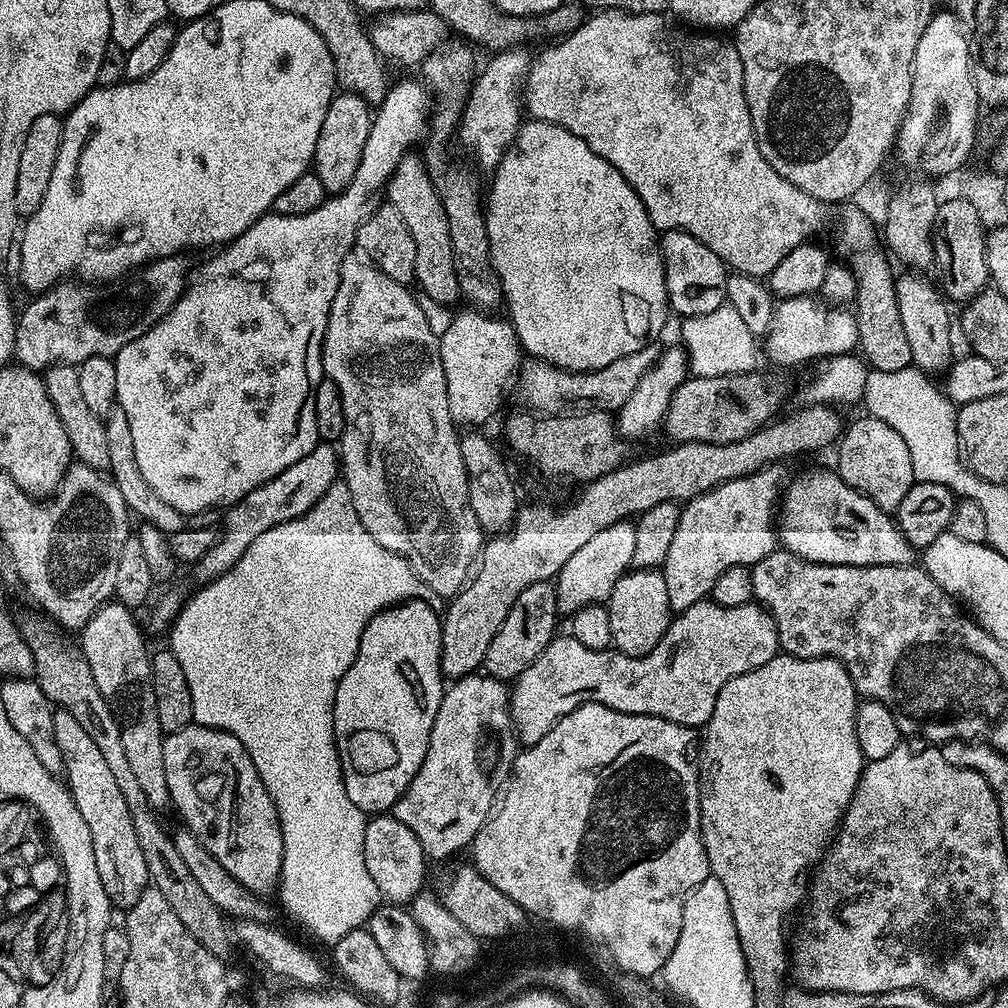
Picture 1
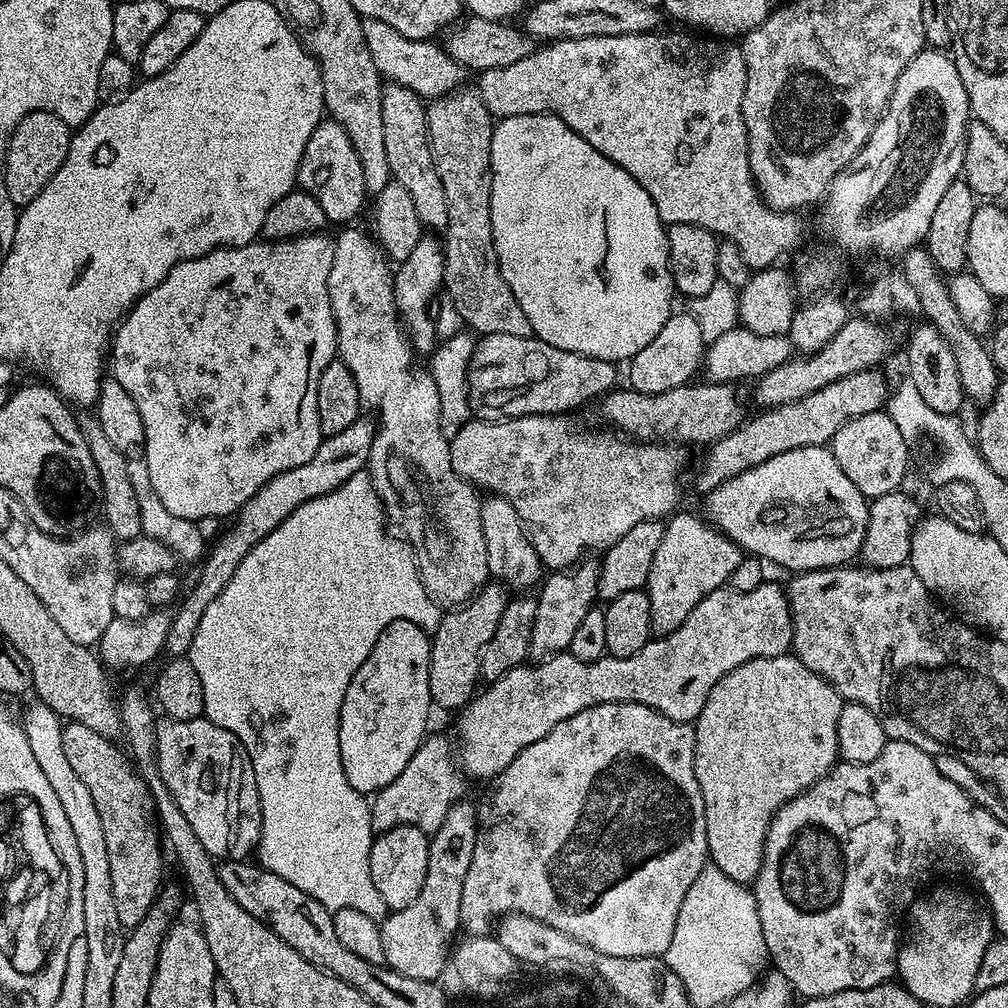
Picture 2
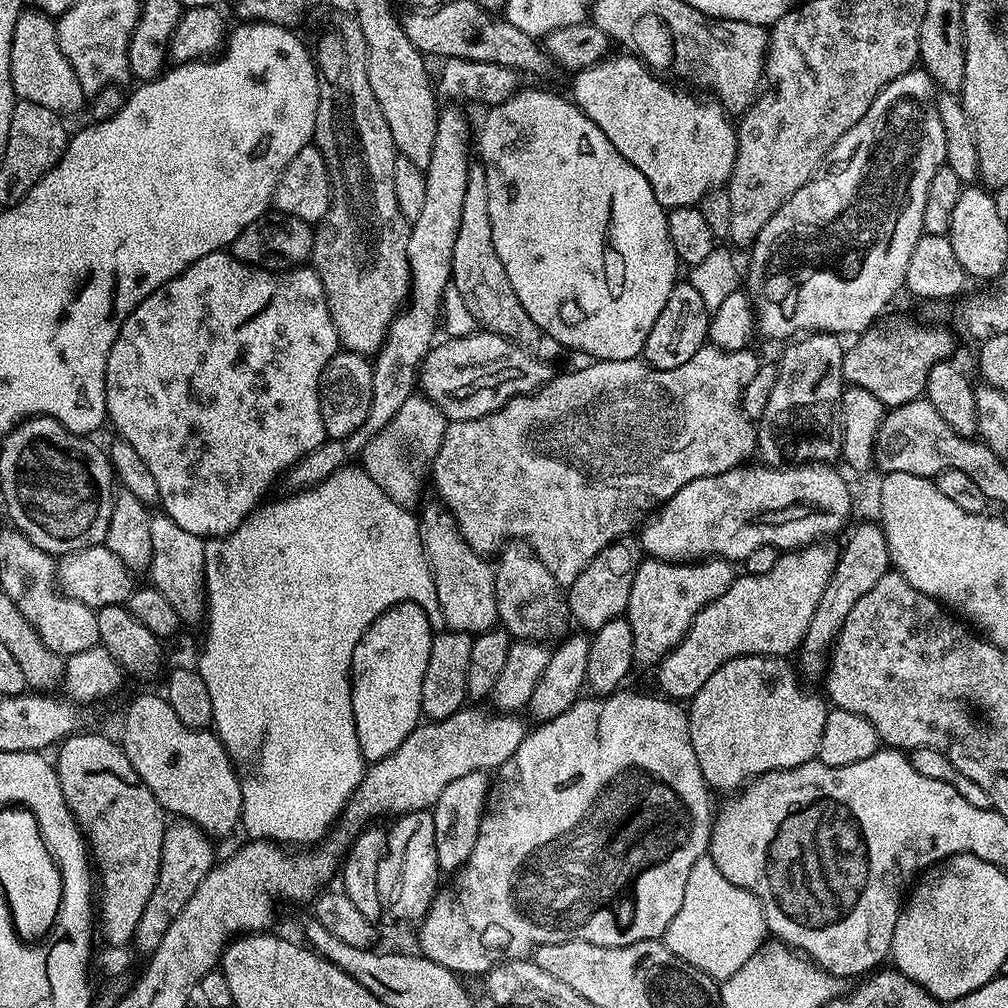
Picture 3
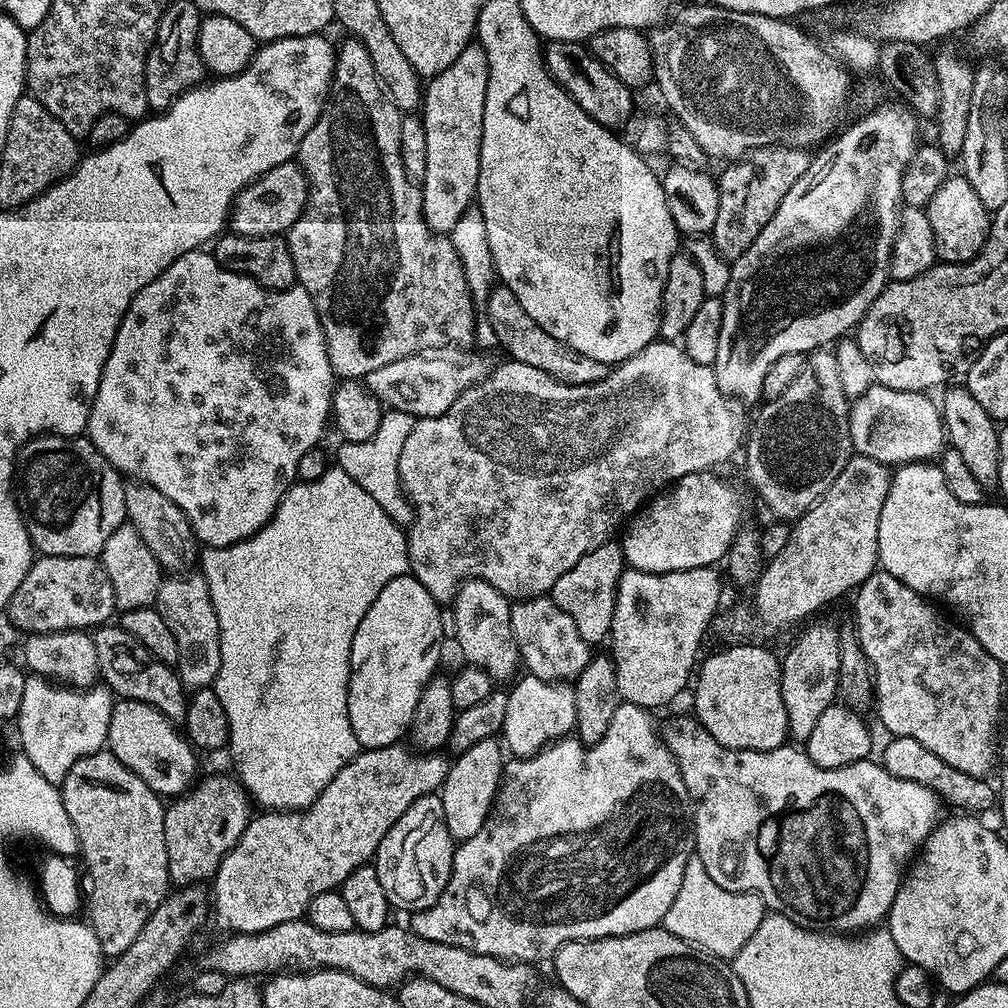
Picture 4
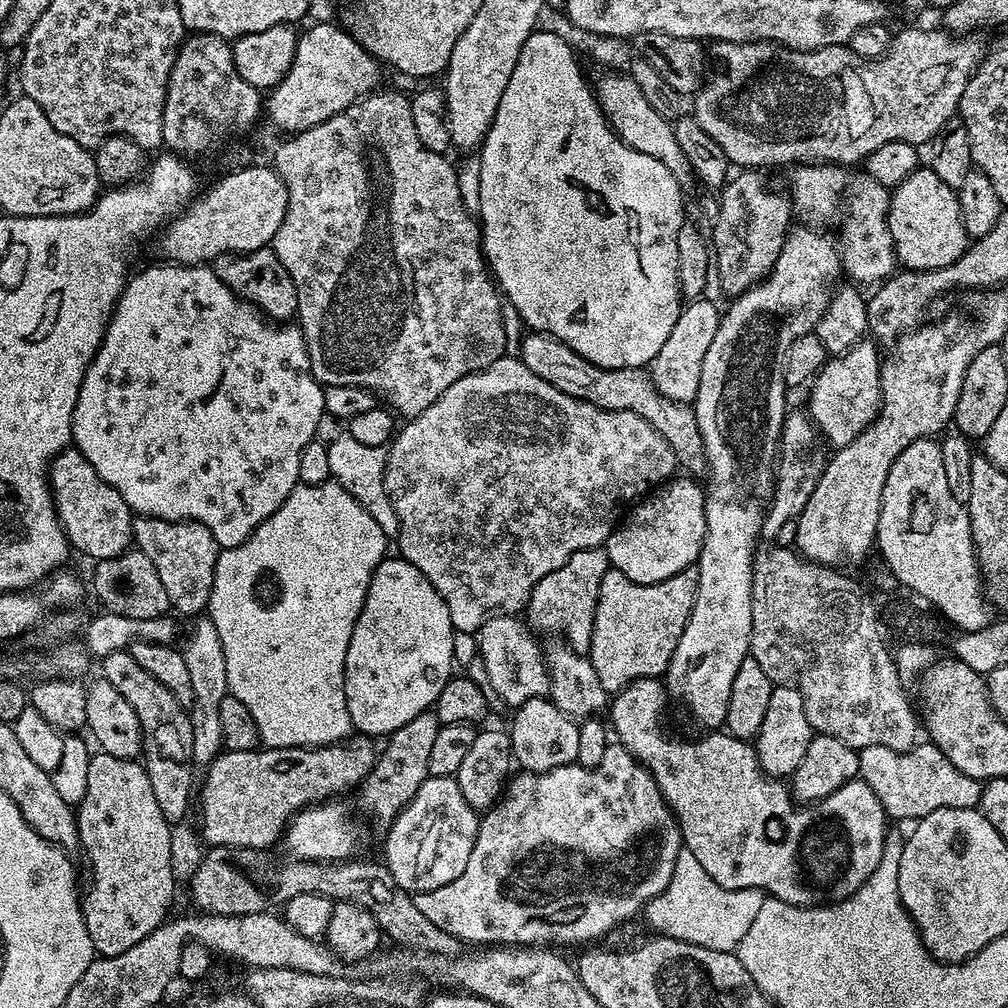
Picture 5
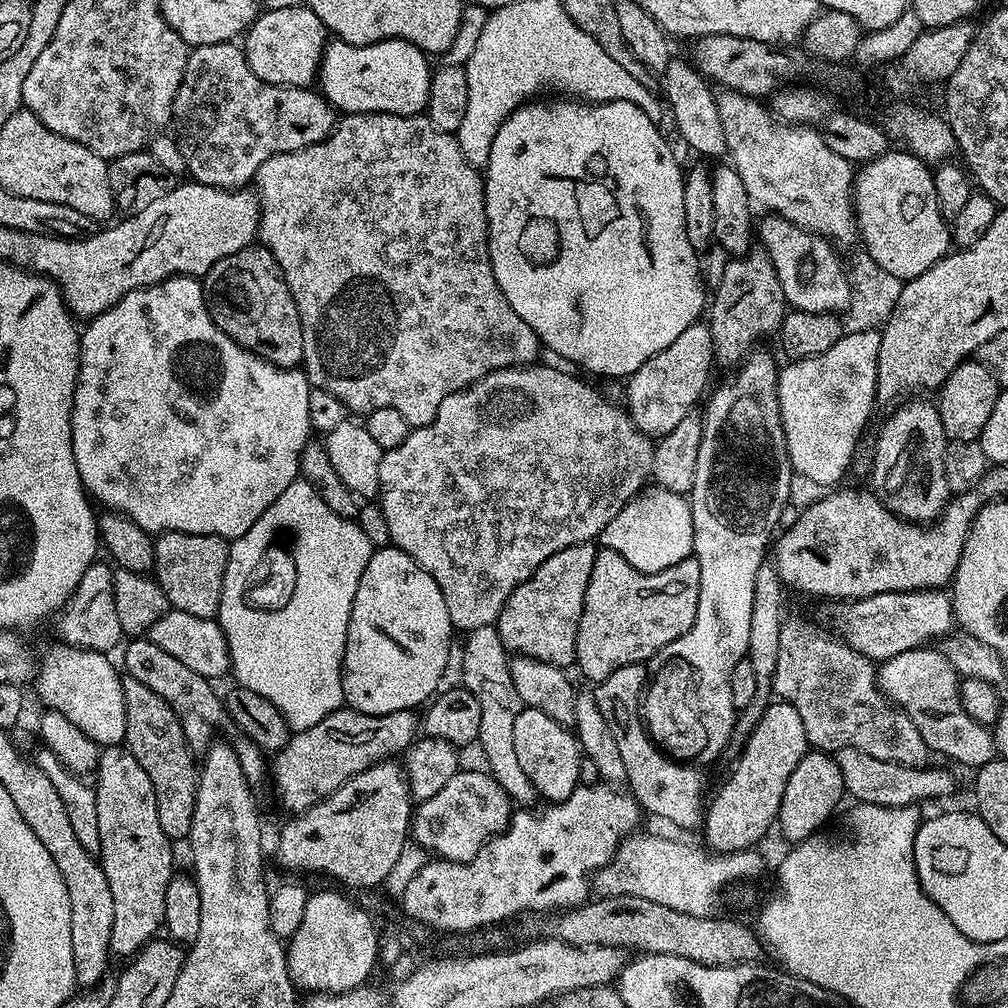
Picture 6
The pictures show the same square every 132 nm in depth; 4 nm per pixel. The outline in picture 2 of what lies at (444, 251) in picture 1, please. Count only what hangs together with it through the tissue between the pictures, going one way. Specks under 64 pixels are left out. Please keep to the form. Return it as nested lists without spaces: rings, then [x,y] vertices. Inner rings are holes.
[[[391,82],[383,85],[384,93],[382,94],[382,134],[386,137],[386,162],[388,163],[388,171],[391,179],[396,180],[402,186],[406,186],[406,191],[410,194],[410,198],[414,201],[414,211],[417,212],[421,225],[428,230],[443,230],[448,224],[448,215],[446,214],[446,194],[442,190],[442,178],[438,178],[436,167],[434,166],[434,158],[432,151],[428,145],[428,113],[426,111],[425,101],[420,99],[418,94],[414,94],[414,90],[410,90],[401,84]]]

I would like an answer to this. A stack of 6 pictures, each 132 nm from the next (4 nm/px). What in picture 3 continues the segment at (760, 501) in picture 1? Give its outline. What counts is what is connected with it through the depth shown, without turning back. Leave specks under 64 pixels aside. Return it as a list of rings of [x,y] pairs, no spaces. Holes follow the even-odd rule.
[[[704,558],[699,562],[641,559],[630,586],[626,613],[630,630],[634,630],[635,663],[659,664],[661,658],[683,640],[698,613],[730,590],[734,579],[732,568],[733,565],[723,558]]]

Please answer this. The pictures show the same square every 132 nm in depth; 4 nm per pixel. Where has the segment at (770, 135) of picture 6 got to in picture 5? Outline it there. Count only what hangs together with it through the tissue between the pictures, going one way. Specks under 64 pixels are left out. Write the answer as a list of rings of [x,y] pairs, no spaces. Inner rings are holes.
[[[801,164],[793,167],[792,172],[792,192],[790,191],[790,199],[792,201],[792,211],[797,217],[800,216],[805,225],[808,226],[824,226],[820,224],[840,224],[840,236],[838,235],[838,247],[842,253],[842,270],[846,276],[849,276],[849,281],[855,282],[857,285],[865,286],[864,284],[875,285],[877,282],[883,282],[893,275],[894,269],[897,267],[898,261],[896,259],[896,251],[894,250],[894,238],[890,234],[890,226],[888,225],[888,202],[890,199],[889,189],[884,188],[878,182],[874,182],[874,178],[870,178],[867,172],[860,170],[857,171],[856,180],[851,176],[847,167],[838,164]]]

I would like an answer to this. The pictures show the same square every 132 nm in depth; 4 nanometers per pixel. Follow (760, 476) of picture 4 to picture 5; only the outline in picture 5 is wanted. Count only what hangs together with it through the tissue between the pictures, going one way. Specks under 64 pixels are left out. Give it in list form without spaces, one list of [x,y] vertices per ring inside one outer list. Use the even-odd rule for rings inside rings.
[[[792,411],[785,417],[781,432],[780,451],[778,453],[776,469],[775,490],[769,500],[763,528],[760,531],[761,539],[768,544],[775,543],[783,524],[796,520],[810,500],[818,478],[824,473],[827,464],[827,451],[824,452],[822,440],[814,427],[812,420],[803,412]]]

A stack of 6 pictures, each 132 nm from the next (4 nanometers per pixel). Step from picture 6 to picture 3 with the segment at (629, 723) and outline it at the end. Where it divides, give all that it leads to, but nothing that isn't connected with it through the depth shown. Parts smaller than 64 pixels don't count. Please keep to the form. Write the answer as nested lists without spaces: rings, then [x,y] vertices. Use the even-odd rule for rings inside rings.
[[[887,746],[881,747],[879,752],[874,753],[870,758],[866,758],[862,762],[854,762],[854,766],[826,766],[820,763],[819,759],[806,762],[802,766],[794,766],[793,768],[787,768],[786,770],[778,770],[777,772],[767,772],[761,776],[756,777],[755,780],[744,785],[735,794],[729,795],[728,800],[724,805],[715,809],[712,818],[712,836],[708,840],[707,855],[711,856],[714,866],[718,866],[718,870],[722,870],[722,874],[726,878],[730,878],[730,882],[734,882],[734,886],[739,888],[745,888],[748,892],[758,898],[758,902],[764,908],[764,917],[768,923],[768,931],[779,943],[803,954],[807,959],[811,960],[813,964],[817,964],[819,968],[828,972],[830,975],[837,978],[845,978],[844,976],[856,976],[855,978],[863,977],[865,974],[871,973],[873,970],[879,969],[883,960],[889,959],[892,950],[892,939],[894,938],[894,926],[898,922],[900,917],[900,909],[902,907],[902,896],[900,900],[900,892],[907,893],[910,885],[923,873],[925,870],[932,867],[934,864],[939,864],[948,859],[950,856],[957,856],[962,854],[963,851],[960,848],[960,799],[962,794],[958,794],[958,790],[954,786],[950,786],[946,782],[938,782],[934,778],[925,778],[924,775],[918,774],[918,770],[914,770],[911,759],[903,751],[895,748],[889,748]]]

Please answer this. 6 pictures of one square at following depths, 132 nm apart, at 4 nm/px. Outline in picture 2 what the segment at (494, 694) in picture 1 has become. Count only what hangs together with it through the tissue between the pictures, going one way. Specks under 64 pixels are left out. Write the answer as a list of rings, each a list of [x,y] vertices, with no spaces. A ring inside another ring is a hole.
[[[425,735],[424,741],[418,746],[418,750],[406,762],[406,770],[390,782],[378,793],[375,793],[371,801],[372,826],[377,833],[388,832],[399,824],[411,824],[419,821],[419,816],[428,816],[426,828],[429,833],[434,833],[442,826],[447,811],[452,806],[463,801],[464,783],[466,777],[461,765],[452,757],[452,744],[444,736]]]

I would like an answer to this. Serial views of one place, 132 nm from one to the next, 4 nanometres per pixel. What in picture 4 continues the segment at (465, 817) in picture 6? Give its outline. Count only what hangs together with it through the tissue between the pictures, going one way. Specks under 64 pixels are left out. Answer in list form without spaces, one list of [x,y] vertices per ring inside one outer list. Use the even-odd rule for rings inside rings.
[[[433,794],[415,800],[410,806],[410,810],[406,810],[406,814],[402,814],[402,818],[398,818],[398,822],[394,822],[394,826],[388,831],[386,838],[382,838],[374,857],[378,882],[382,882],[382,890],[386,890],[389,905],[393,909],[401,908],[405,914],[421,912],[434,906],[434,902],[438,902],[440,892],[448,884],[448,879],[452,877],[453,851],[454,841],[443,818],[441,797]]]

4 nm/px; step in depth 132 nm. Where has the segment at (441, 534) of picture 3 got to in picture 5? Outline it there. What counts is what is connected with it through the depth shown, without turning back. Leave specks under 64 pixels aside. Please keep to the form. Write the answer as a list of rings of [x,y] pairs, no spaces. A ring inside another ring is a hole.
[[[493,614],[479,630],[478,658],[485,664],[496,700],[509,704],[509,709],[515,710],[521,708],[527,700],[542,700],[548,696],[548,667],[544,665],[544,652],[541,645],[540,648],[536,645],[535,638],[529,625],[512,614]]]

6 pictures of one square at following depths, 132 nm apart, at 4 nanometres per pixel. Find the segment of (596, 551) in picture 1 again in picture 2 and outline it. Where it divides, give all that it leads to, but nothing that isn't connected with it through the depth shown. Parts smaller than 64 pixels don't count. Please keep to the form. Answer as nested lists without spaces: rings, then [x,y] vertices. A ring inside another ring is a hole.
[[[592,558],[585,559],[579,566],[573,566],[567,570],[556,570],[549,576],[552,577],[549,580],[547,577],[538,588],[534,634],[530,634],[528,654],[536,662],[547,660],[557,652],[571,649],[578,625],[582,623],[582,618],[586,618],[586,614],[598,600],[600,569],[595,559],[593,561]]]

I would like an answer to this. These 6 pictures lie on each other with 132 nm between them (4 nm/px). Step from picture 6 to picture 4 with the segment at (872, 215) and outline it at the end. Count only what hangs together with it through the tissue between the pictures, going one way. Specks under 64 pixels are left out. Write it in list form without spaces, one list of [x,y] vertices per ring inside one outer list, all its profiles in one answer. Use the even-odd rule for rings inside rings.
[[[949,175],[938,194],[928,204],[926,215],[934,230],[936,251],[943,263],[968,264],[984,250],[984,243],[988,237],[990,213],[986,210],[986,206],[982,206],[978,194],[974,194],[970,182],[966,182],[964,175]]]

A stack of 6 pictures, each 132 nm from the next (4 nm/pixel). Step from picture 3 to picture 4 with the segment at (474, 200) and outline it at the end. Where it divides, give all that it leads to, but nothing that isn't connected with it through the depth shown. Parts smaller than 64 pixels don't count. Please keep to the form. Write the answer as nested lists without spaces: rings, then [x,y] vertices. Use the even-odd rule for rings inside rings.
[[[493,287],[492,293],[488,295],[486,307],[488,307],[486,320],[497,334],[498,345],[508,351],[507,355],[511,359],[526,366],[534,366],[534,370],[542,370],[542,374],[550,374],[550,378],[570,386],[602,382],[602,378],[608,376],[609,364],[598,362],[598,358],[590,358],[587,354],[581,354],[580,351],[574,350],[574,346],[566,346],[566,342],[558,342],[558,338],[546,334],[546,330],[542,330],[542,326],[538,326],[538,322],[534,322],[534,318],[530,318],[526,310],[522,310],[522,302],[518,302],[518,298],[509,288]]]

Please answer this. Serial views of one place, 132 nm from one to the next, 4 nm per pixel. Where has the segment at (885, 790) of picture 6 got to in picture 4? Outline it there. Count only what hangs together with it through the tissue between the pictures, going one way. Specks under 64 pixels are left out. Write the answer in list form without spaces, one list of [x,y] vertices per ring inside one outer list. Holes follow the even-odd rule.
[[[898,736],[887,742],[889,744],[884,748],[882,763],[884,769],[890,774],[903,780],[918,782],[922,786],[934,790],[941,801],[948,803],[949,800],[956,810],[963,810],[968,814],[984,814],[980,812],[988,812],[991,808],[993,811],[997,807],[997,789],[992,784],[988,785],[987,779],[962,774],[962,770],[954,770],[954,766],[942,762],[942,758],[938,758],[938,754],[930,754],[930,750],[926,750],[926,746],[922,746],[922,742],[914,742],[914,738]]]

